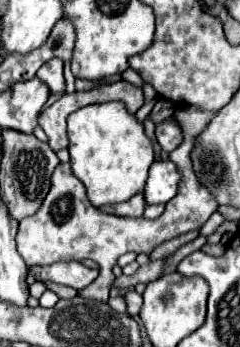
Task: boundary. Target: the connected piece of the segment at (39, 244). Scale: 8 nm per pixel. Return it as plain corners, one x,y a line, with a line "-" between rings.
181,107
175,111
175,119
181,123
185,139
183,143
169,155
177,167
181,167
181,187
179,193
165,205
165,211
157,219
133,219
133,217
117,217
99,211
97,207
91,205
87,199
87,191
83,183
73,175
69,163
59,163
53,177
51,177
51,191
45,197
41,209
33,215
27,217
19,223
19,233
17,233
17,251
25,259
29,267
33,265
51,265
57,261
81,261
81,259
91,259
99,265
99,276
97,279
81,290
81,297
95,299
95,301
108,301
109,287
113,281
113,265
117,259
129,251
135,253
151,253
157,245
185,235
189,231
199,231
203,223
217,211
219,203
215,201
213,195
209,195
209,189
201,185
191,169
191,151
195,145
195,137
205,129
205,125
217,115
219,111
207,111
207,109
197,109
197,107

